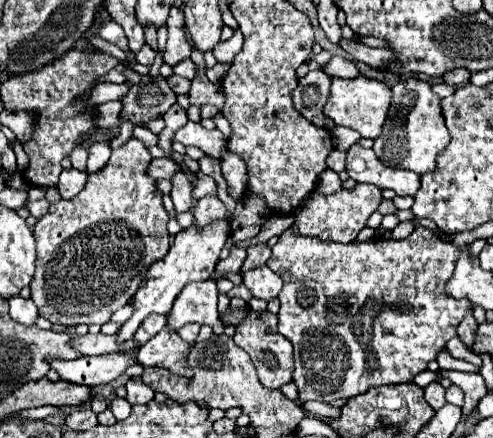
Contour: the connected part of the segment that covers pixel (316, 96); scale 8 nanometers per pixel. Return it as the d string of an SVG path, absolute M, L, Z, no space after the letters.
M314 69L304 79L298 81L298 87L292 91L292 101L304 119L308 119L318 127L332 129L334 121L328 119L322 111L328 93L330 93L330 75L326 75L322 69Z

